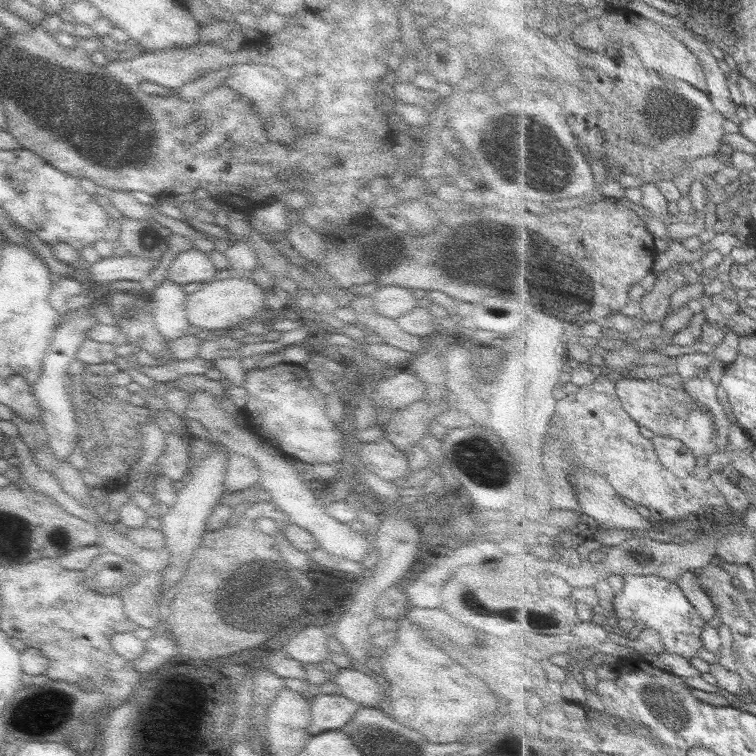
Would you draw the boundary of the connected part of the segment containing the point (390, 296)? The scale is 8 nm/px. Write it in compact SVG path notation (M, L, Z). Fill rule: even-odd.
M378 286L372 294L374 309L382 316L400 318L417 308L421 301L413 294L413 290L402 286Z

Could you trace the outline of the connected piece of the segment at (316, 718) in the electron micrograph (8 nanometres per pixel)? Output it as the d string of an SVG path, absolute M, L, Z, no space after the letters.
M315 691L310 694L310 700L312 712L312 725L309 725L310 736L347 726L362 708L360 704L340 692L322 694Z

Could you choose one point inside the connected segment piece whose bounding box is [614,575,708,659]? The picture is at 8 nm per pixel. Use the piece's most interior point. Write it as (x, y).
(655, 602)

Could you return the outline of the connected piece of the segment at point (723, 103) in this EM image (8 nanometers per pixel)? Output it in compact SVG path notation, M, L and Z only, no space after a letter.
M674 26L670 27L670 31L674 32L700 57L708 76L708 93L715 102L716 108L730 119L730 116L738 110L738 105L732 99L729 75L720 68L720 62L712 54L708 41L698 40L696 36L692 36L686 30Z

